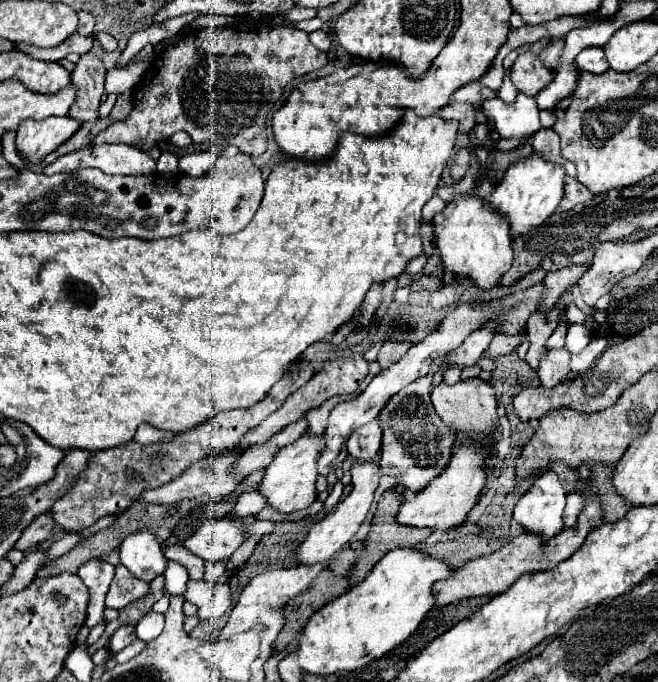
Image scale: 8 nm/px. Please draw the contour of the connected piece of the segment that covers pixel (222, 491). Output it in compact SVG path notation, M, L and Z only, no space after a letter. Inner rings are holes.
M226 454L222 458L216 460L198 460L196 464L192 464L192 468L188 468L182 476L178 476L176 480L156 488L156 490L148 490L144 492L140 498L136 498L138 502L152 502L152 504L176 504L180 500L186 498L200 498L200 496L228 496L230 492L236 490L236 486L242 482L238 476L230 474L230 466L236 462L240 454Z

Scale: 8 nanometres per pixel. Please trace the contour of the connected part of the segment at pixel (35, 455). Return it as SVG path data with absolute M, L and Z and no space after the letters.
M10 420L10 424L24 436L26 442L26 456L24 456L24 470L16 480L10 480L8 486L2 490L2 496L12 496L20 490L34 490L38 484L46 484L56 476L56 466L64 458L64 452L60 448L52 448L50 444L44 444L32 428L28 428L22 422Z

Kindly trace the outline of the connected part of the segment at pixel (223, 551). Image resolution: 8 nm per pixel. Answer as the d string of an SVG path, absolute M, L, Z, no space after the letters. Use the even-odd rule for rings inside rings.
M212 520L202 524L184 546L204 558L206 562L222 562L232 556L232 552L244 542L244 530L234 520Z

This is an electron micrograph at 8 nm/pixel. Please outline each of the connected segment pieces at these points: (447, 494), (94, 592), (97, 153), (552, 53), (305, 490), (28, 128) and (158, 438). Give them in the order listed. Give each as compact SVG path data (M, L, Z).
M480 378L460 380L452 386L444 382L434 386L432 404L438 416L444 420L444 424L448 424L448 428L452 428L456 436L452 458L440 476L428 482L412 500L402 502L396 514L396 522L414 528L450 530L464 524L468 512L476 506L478 496L486 486L486 476L488 476L486 468L488 468L488 458L492 456L490 446L494 442L492 434L500 430L500 424L496 414L494 388Z
M90 560L84 566L80 566L78 576L86 584L90 592L88 602L88 626L96 626L100 620L104 620L104 598L110 588L110 582L114 578L114 566L104 560Z
M100 144L86 146L46 166L44 174L52 176L58 172L76 172L80 168L98 168L106 174L152 174L156 162L142 150L128 144Z
M552 40L550 46L546 46L546 48L540 52L540 58L542 58L542 62L544 62L548 68L556 70L556 68L558 68L558 62L560 62L560 56L562 56L562 50L564 50L564 42L562 42L562 40Z
M304 434L296 442L280 448L272 464L264 470L264 480L258 486L258 492L266 496L268 506L272 506L280 514L292 514L304 508L310 508L316 500L316 458L320 456L320 450L324 448L322 436L308 436Z
M70 116L44 118L44 120L24 120L16 132L16 152L30 164L38 164L46 154L54 152L62 142L66 142L80 124Z
M147 423L141 424L136 431L134 440L142 445L169 442L174 438L173 432L161 430L150 426Z

